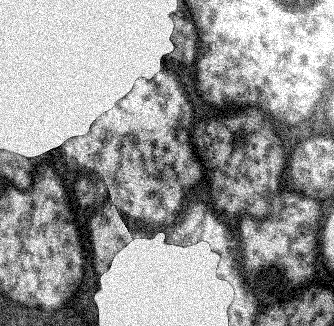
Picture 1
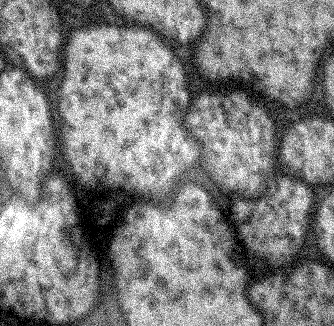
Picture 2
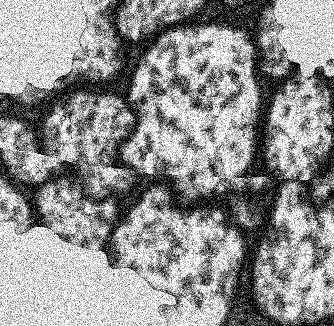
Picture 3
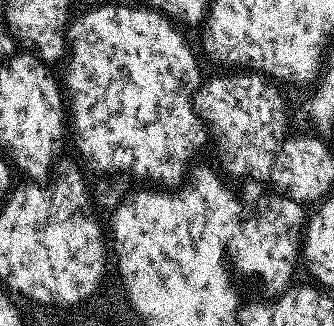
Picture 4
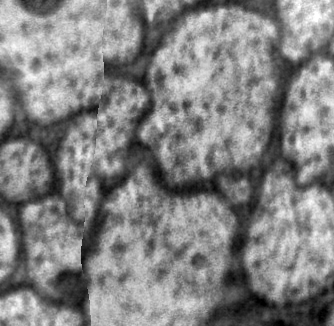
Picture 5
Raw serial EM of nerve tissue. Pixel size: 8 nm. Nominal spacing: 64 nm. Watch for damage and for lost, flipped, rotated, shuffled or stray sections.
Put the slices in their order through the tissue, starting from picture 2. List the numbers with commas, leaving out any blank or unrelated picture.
2, 3, 4, 5, 1

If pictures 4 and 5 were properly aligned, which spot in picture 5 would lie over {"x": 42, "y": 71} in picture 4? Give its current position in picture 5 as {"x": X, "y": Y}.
{"x": 301, "y": 69}

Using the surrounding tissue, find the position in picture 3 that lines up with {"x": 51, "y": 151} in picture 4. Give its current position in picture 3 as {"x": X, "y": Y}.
{"x": 276, "y": 169}

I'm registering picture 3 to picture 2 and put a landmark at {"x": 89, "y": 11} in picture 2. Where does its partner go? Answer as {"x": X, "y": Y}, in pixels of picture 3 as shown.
{"x": 228, "y": 10}

